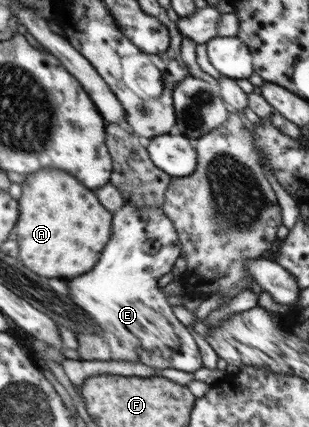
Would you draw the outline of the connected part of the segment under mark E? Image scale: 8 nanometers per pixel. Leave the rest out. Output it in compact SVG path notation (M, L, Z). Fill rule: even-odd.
M124 205L112 215L112 239L102 251L100 261L92 271L80 275L68 283L68 291L62 289L69 299L89 313L100 329L96 335L76 333L79 347L76 350L84 361L118 360L142 362L156 369L180 369L194 373L204 367L198 345L187 327L174 315L173 306L158 286L158 280L172 271L176 260L181 257L180 239L170 219L161 208Z

